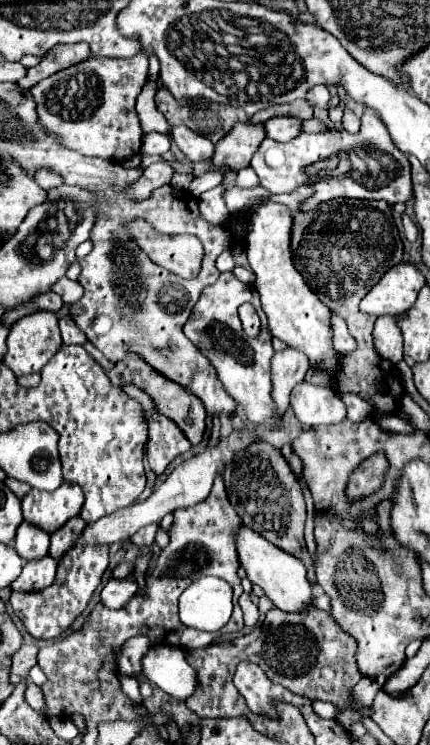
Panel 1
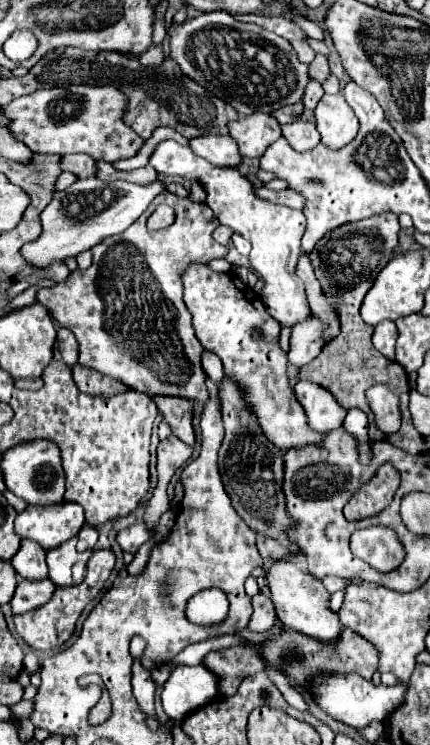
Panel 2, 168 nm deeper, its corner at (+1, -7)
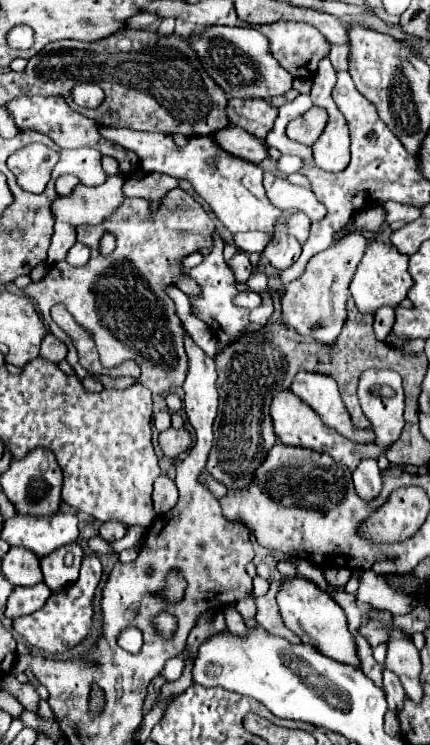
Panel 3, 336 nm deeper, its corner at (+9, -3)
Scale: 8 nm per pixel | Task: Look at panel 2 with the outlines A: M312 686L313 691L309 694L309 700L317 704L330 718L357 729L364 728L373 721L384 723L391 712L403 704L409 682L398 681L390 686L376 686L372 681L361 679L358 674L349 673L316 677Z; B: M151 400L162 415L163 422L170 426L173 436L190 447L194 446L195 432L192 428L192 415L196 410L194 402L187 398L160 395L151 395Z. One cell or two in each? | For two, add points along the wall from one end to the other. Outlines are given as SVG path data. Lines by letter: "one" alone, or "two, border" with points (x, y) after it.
A: one
B: one

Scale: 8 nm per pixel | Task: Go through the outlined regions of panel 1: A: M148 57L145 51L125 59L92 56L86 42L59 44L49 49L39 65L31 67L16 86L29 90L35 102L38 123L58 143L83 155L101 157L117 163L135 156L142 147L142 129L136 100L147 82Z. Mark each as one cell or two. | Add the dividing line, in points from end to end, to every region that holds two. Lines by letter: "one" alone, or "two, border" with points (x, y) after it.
A: two, border (92, 56), (39, 80), (30, 90)

